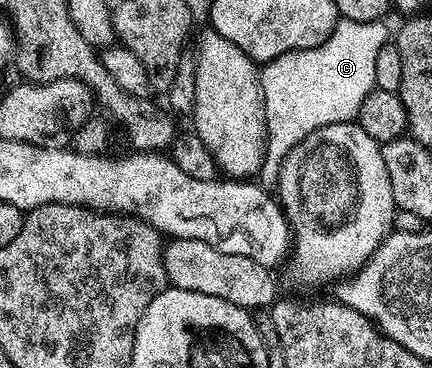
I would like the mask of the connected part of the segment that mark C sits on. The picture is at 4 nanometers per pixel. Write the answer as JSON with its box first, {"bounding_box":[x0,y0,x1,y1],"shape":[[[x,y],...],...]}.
{"bounding_box":[259,18,391,184],"shape":[[[341,18],[322,46],[310,50],[292,50],[260,67],[267,135],[265,162],[259,171],[262,183],[273,184],[278,181],[281,163],[304,138],[311,137],[315,131],[322,130],[325,126],[336,122],[352,122],[356,119],[363,100],[375,88],[375,64],[379,60],[379,52],[391,38],[391,30],[388,30],[385,25],[384,21],[356,22]]]}

